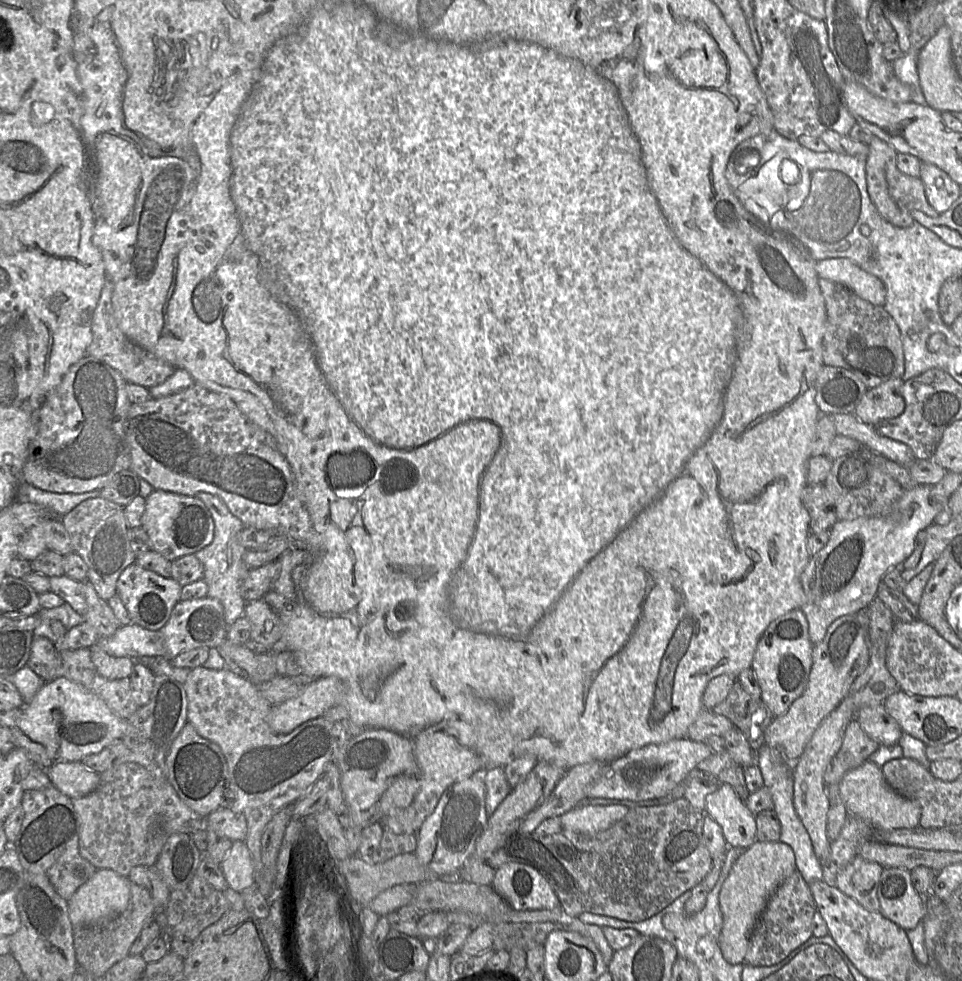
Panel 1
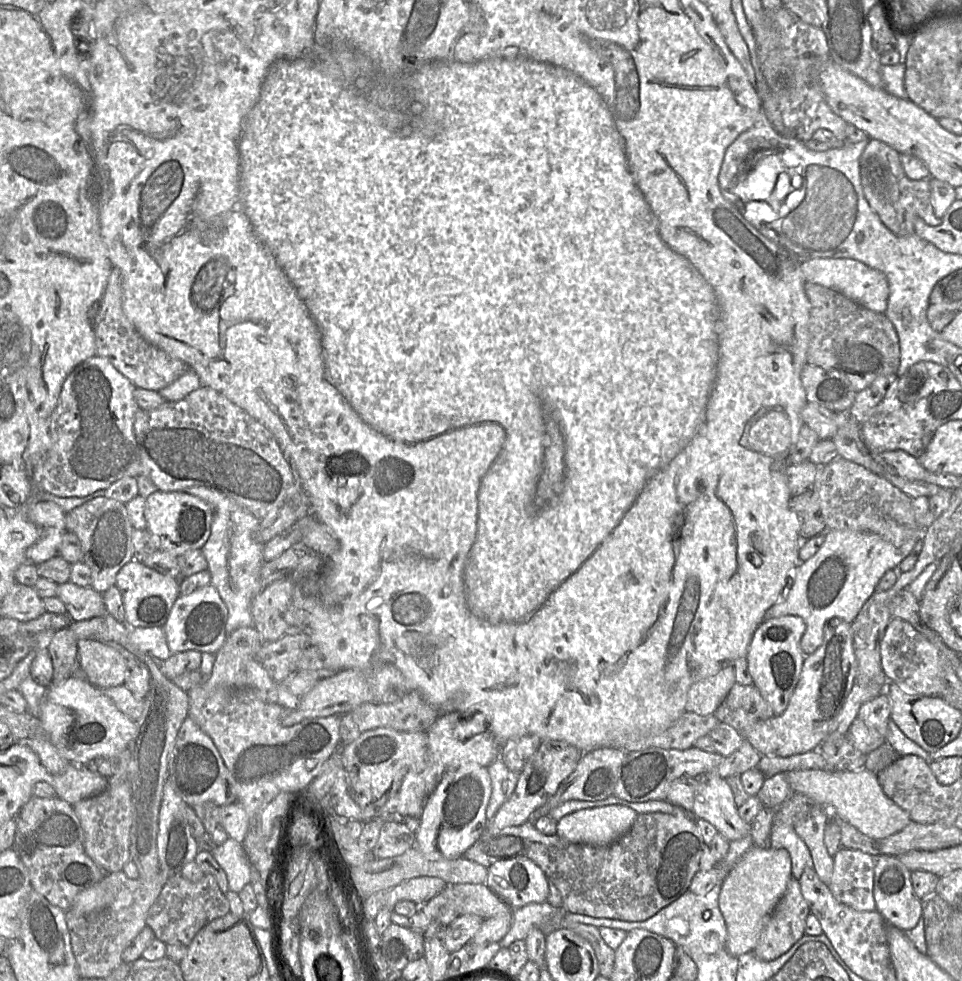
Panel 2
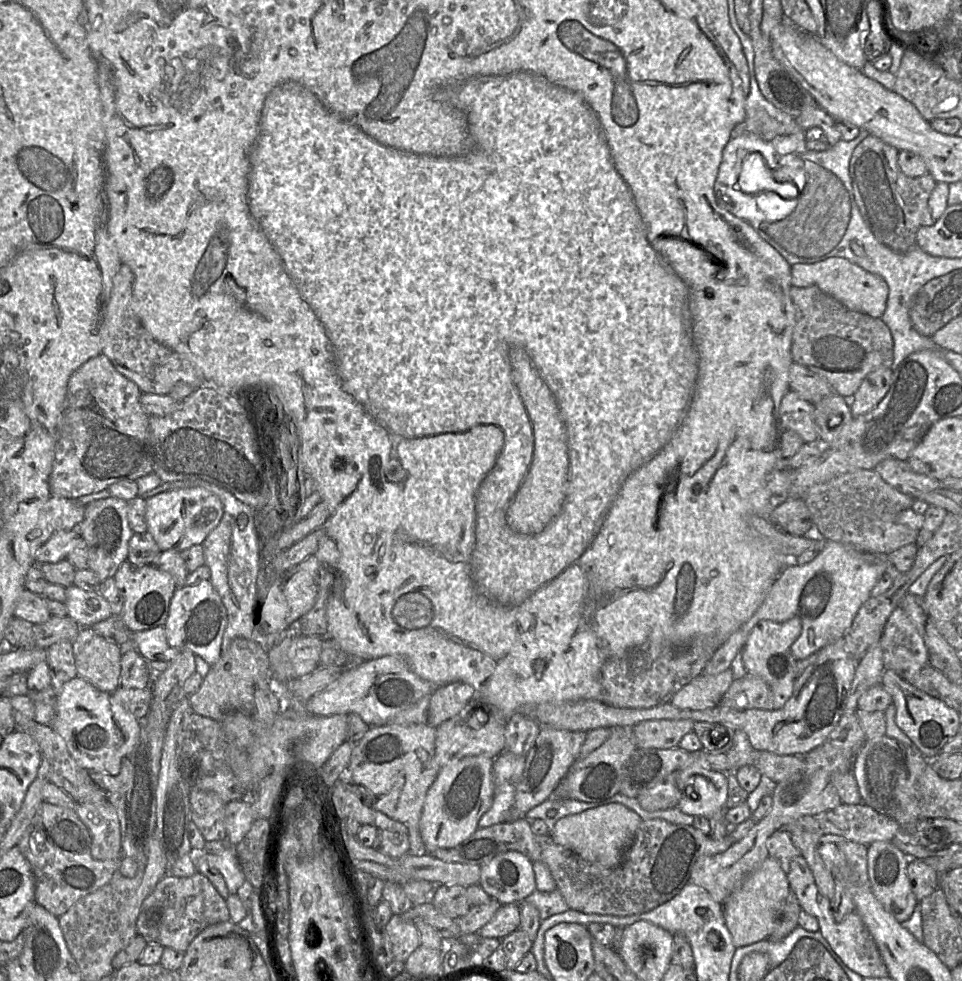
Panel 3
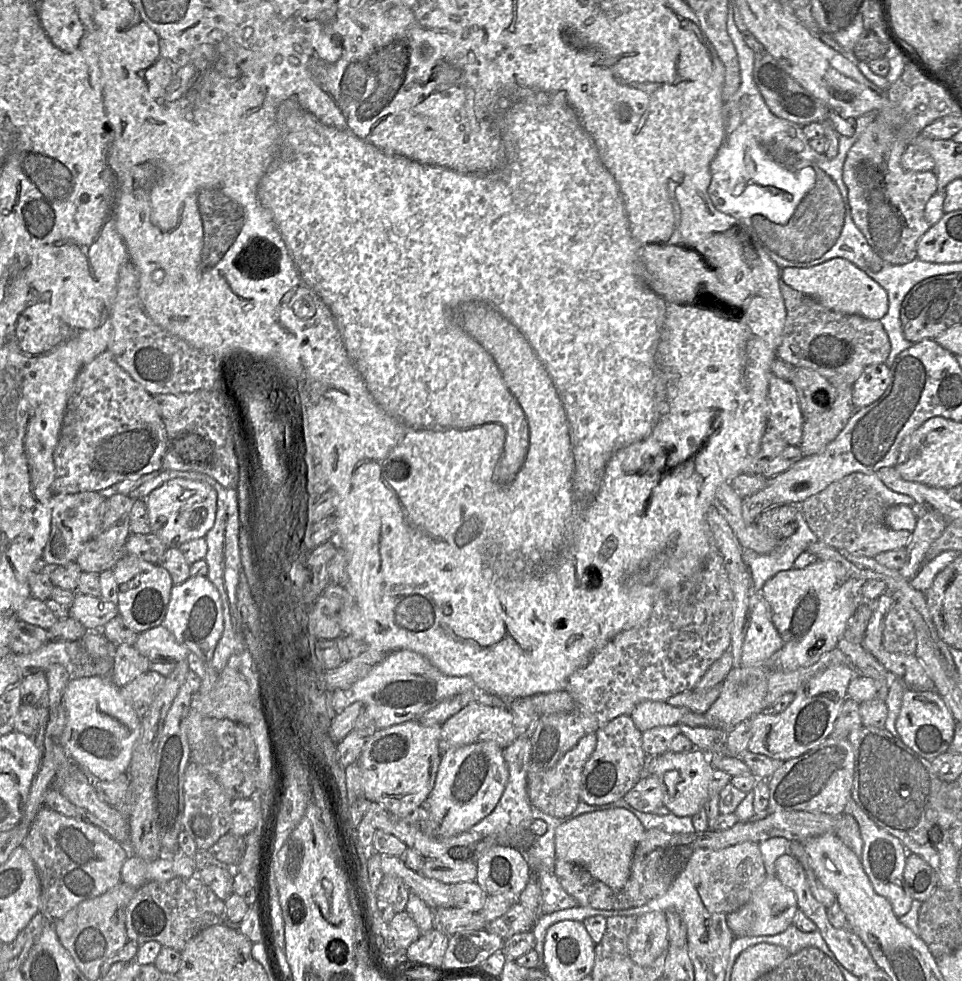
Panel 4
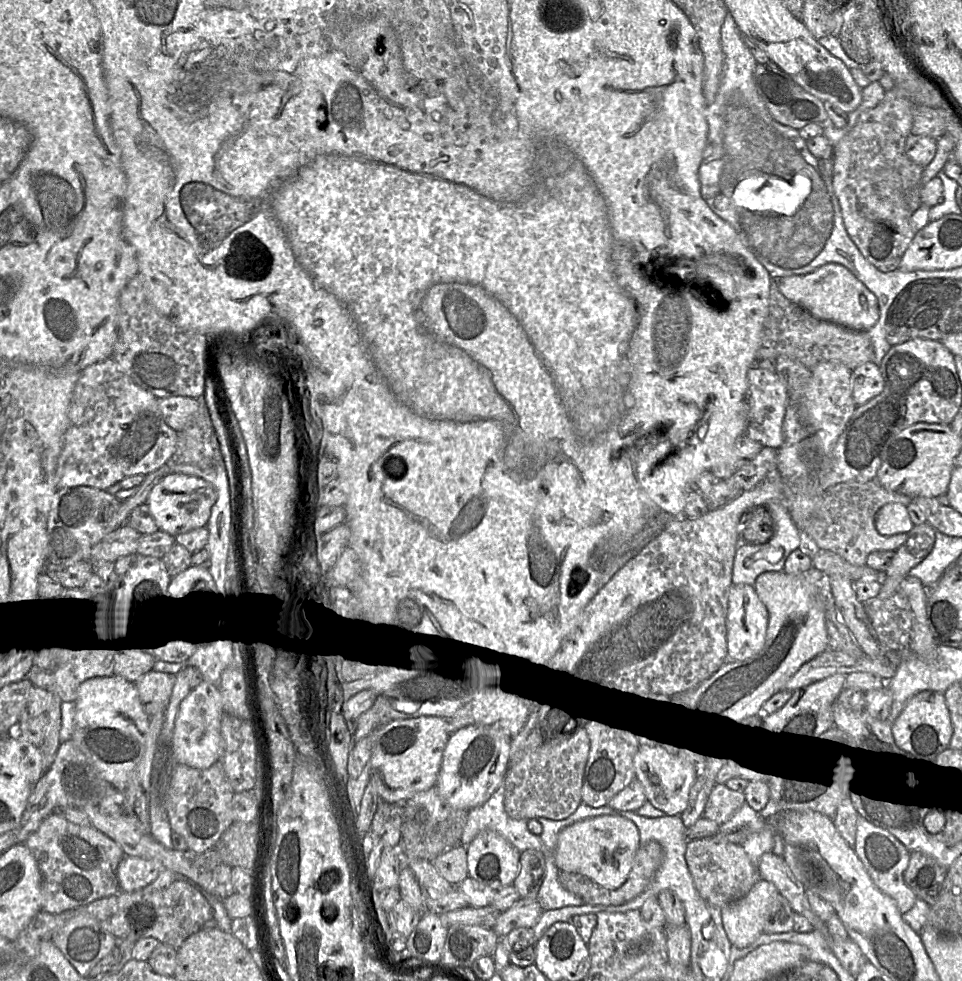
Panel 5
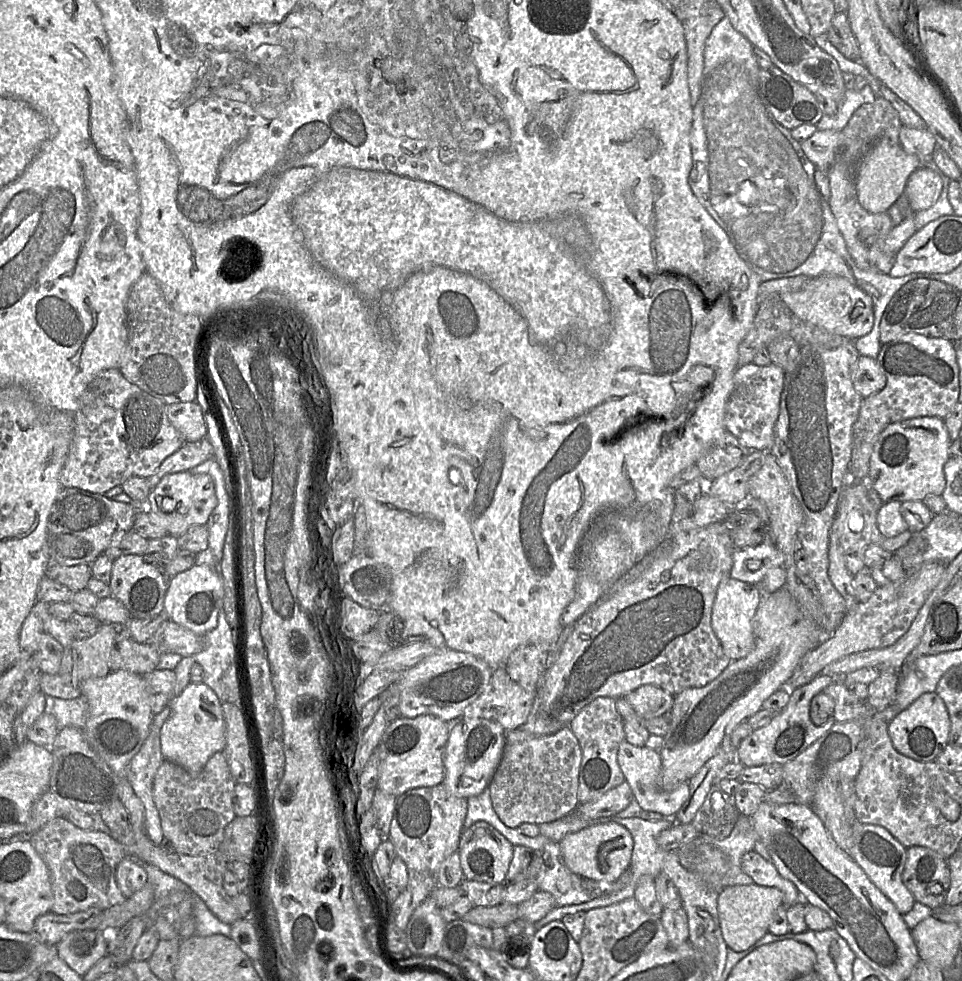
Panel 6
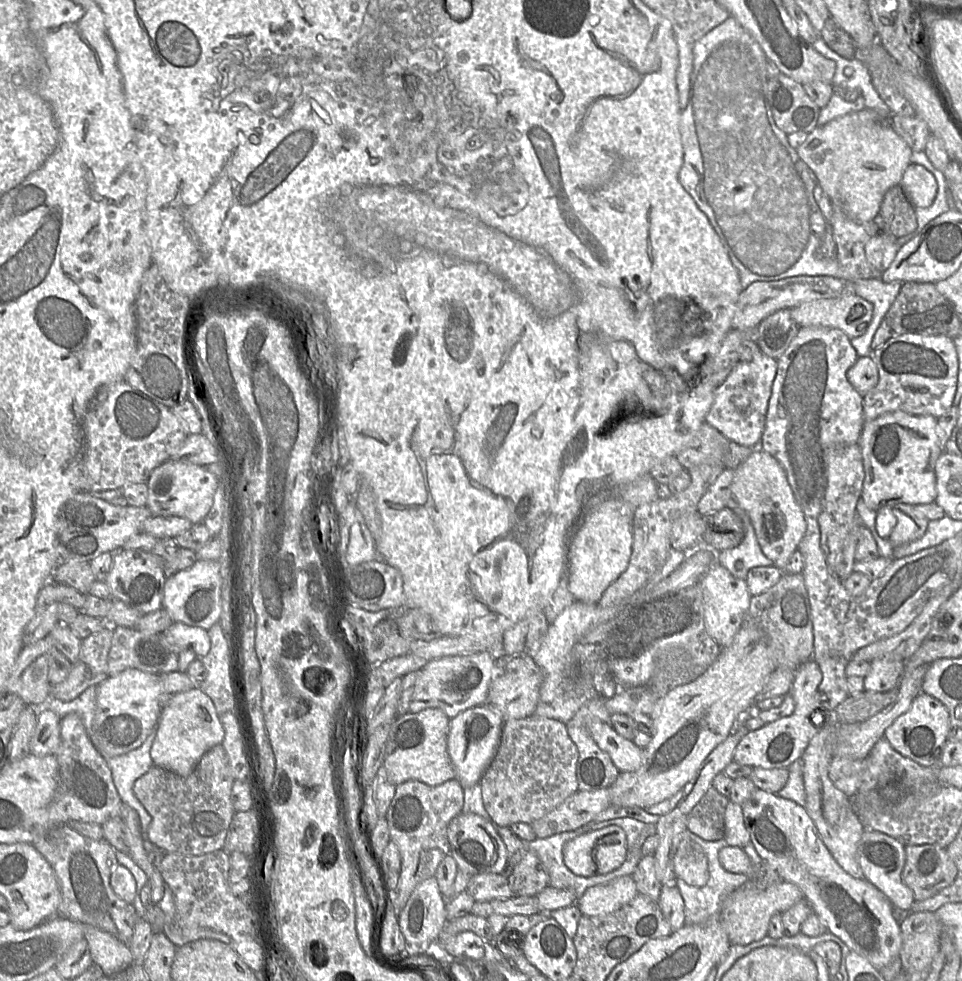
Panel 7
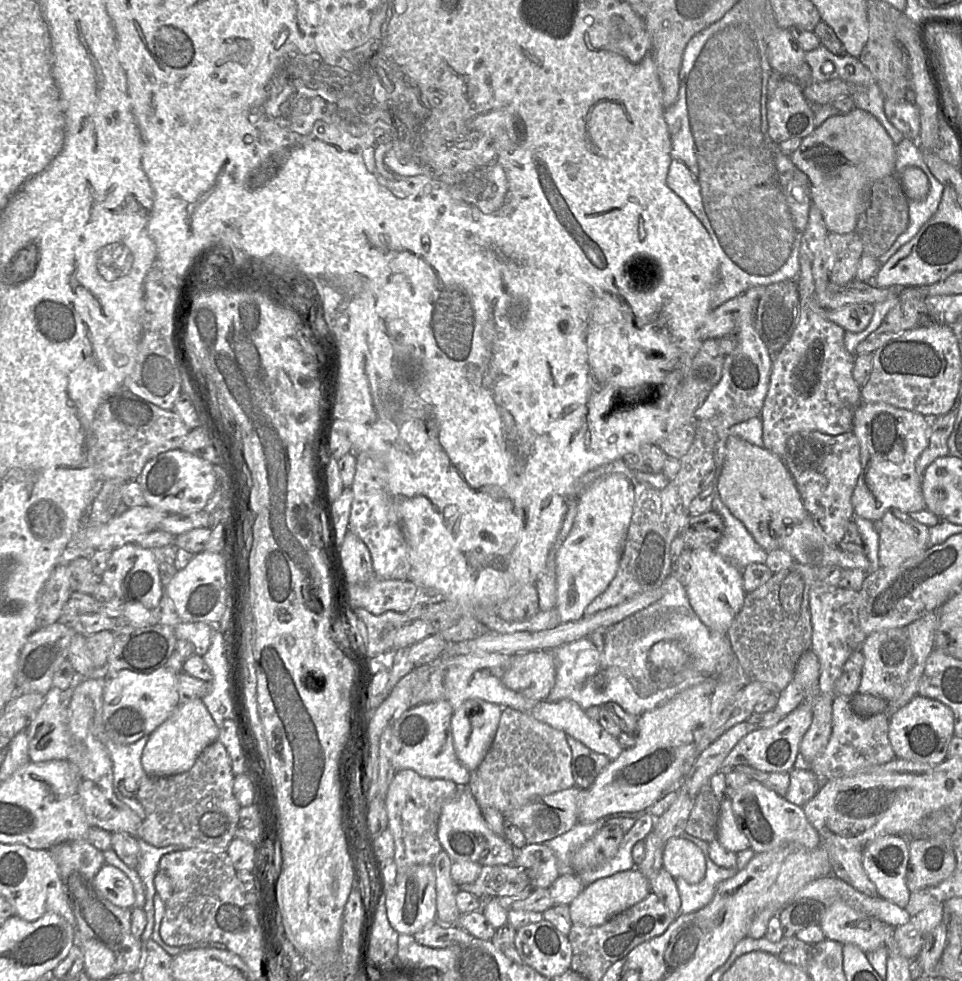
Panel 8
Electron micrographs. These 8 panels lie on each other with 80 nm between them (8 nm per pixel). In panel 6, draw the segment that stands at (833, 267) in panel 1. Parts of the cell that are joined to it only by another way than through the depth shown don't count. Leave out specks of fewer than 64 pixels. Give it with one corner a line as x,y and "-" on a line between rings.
840,276
811,277
800,289
780,294
780,296
798,318
851,340
867,335
874,325
871,297

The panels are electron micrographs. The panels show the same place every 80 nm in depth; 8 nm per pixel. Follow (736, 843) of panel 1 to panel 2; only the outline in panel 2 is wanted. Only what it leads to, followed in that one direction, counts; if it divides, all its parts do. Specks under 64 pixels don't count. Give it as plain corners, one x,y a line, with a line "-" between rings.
706,772
695,780
694,804
689,812
694,818
710,822
729,842
751,835
751,823
740,817
732,790
724,778

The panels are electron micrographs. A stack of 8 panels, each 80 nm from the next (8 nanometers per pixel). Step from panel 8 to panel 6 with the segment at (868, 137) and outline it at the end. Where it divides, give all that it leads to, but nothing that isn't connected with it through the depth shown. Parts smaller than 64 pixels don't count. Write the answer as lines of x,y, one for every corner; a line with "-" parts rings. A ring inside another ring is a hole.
817,130
801,142
801,148
816,168
827,170
832,165
839,144
840,132
-
879,139
866,152
858,168
856,177
858,202
870,213
886,212
903,194
910,174
921,165
920,159
905,152
899,143
894,144
886,139

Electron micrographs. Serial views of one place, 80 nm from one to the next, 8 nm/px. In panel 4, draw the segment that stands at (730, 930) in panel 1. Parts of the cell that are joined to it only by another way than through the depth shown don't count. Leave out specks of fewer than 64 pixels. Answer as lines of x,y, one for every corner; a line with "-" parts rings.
773,873
767,874
765,880
752,895
750,902
754,907
754,920
749,930
749,937
779,934
794,924
799,912
794,892
784,886

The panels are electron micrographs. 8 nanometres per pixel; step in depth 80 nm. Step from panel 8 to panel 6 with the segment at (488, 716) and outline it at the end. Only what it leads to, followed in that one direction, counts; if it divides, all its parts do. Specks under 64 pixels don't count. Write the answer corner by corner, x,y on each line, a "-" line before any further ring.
460,718
450,724
443,756
445,778
442,784
451,794
467,799
487,789
502,757
506,731
499,724
480,718

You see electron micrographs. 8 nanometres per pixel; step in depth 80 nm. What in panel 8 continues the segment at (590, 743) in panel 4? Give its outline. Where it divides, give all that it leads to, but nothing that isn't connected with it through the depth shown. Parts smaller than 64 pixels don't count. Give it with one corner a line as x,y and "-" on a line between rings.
503,709
491,746
476,770
475,800
478,805
493,807
503,814
534,798
574,787
572,753
566,736
529,713

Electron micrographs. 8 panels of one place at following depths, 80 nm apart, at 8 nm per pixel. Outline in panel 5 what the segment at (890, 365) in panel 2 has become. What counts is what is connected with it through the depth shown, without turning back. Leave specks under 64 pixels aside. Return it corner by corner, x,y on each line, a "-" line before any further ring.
778,280
771,283
768,314
756,354
758,360
787,356
809,368
821,362
838,361
851,371
866,362
872,362
874,348
868,331
848,329
814,317
798,304
787,299
778,290
777,284

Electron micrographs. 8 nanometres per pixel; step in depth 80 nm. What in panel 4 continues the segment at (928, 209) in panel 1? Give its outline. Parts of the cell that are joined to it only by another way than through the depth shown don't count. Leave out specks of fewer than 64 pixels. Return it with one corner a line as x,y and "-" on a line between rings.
876,119
861,133
849,149
844,165
842,179
848,190
848,202
854,224
865,236
872,250
891,265
903,265
916,258
916,248
920,237
933,224
924,216
927,201
938,190
934,172
916,172
905,170
901,165
901,156
907,146
904,137
896,135

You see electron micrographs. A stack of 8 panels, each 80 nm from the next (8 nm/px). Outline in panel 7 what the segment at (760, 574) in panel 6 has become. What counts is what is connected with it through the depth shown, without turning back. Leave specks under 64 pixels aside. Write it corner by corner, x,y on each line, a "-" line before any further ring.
744,519
742,541
735,547
720,551
716,559
732,575
743,580
746,579
751,568
773,564
763,553
749,519

